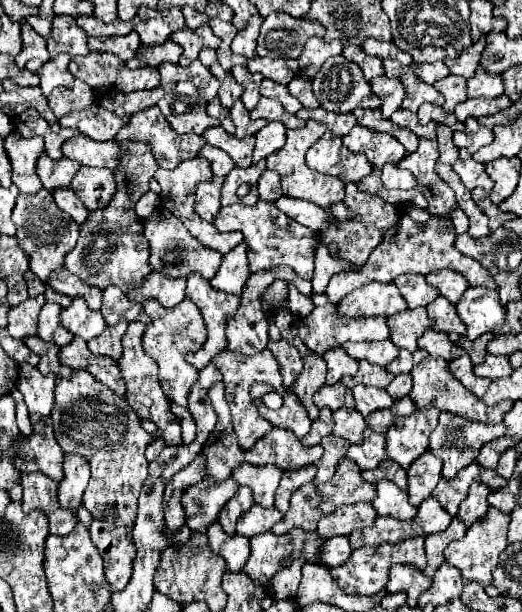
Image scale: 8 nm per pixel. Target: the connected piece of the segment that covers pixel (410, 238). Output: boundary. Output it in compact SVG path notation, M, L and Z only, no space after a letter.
M405 214L387 231L383 231L381 243L371 251L369 261L363 265L361 271L343 271L343 273L333 275L325 293L327 293L329 301L339 303L345 295L349 295L357 287L363 287L365 283L371 283L371 281L389 283L401 273L421 273L425 276L431 271L437 271L437 269L459 271L469 281L471 287L495 289L495 281L489 275L489 271L485 267L481 267L479 261L475 261L475 259L471 259L471 257L467 257L455 249L455 229L453 229L451 221L431 217L425 225L417 225Z

